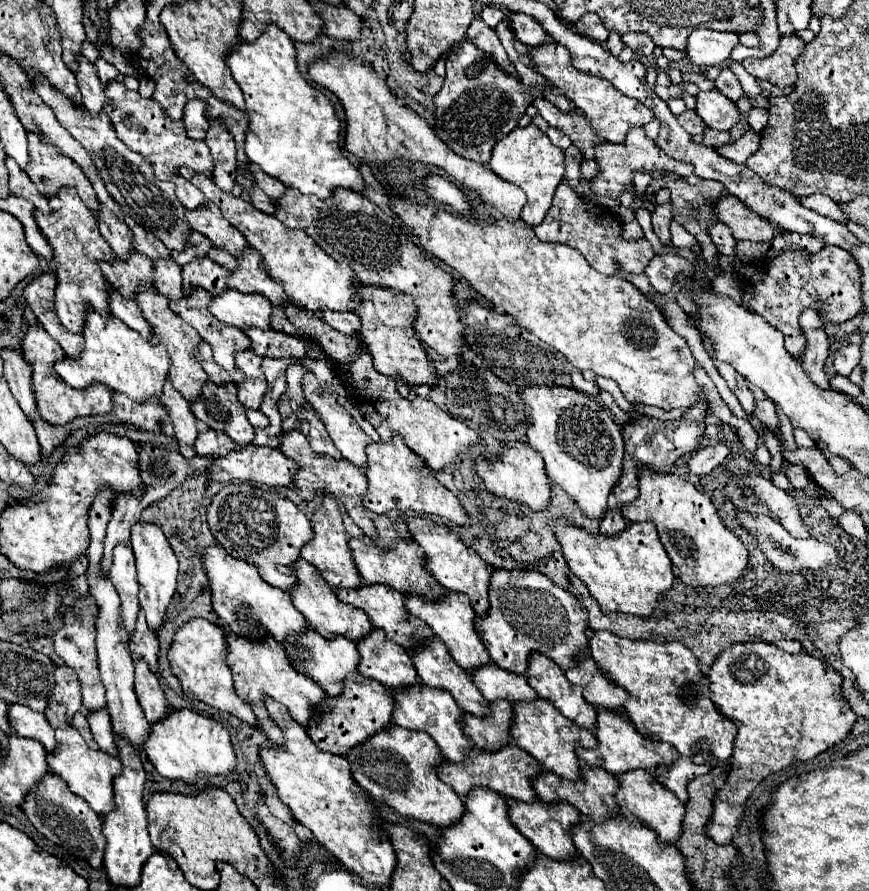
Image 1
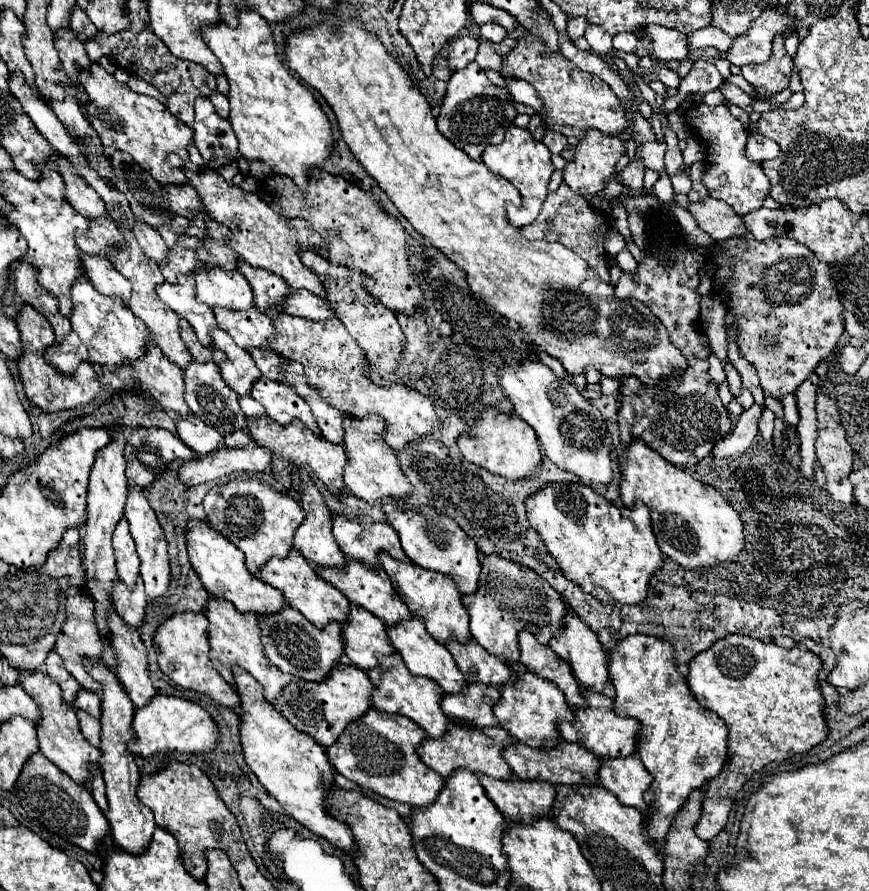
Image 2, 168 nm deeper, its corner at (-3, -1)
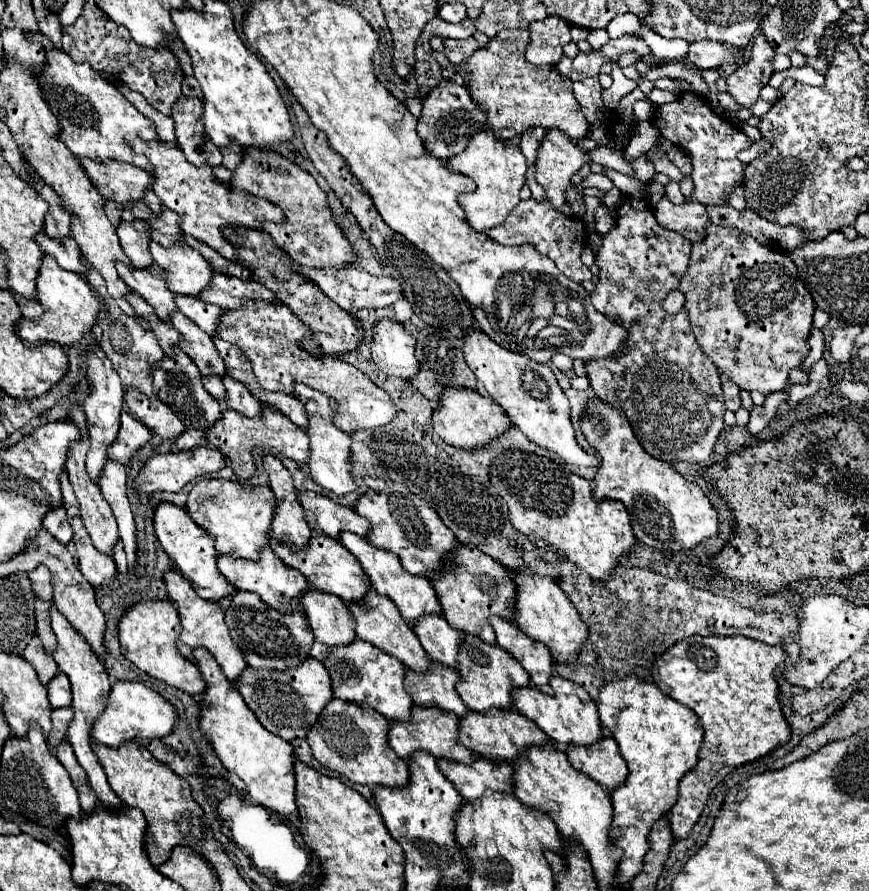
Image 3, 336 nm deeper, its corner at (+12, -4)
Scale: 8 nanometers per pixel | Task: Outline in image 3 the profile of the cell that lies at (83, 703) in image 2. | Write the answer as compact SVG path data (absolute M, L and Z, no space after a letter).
M59 672L47 684L47 692L49 692L49 702L53 708L61 708L61 706L71 704L71 686L69 686L69 678L63 672Z

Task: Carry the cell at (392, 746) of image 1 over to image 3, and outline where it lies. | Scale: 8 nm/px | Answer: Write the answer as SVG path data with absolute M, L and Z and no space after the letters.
M331 700L325 706L325 712L313 724L307 742L311 746L313 756L329 770L339 776L345 776L351 782L365 786L405 786L409 782L407 762L401 760L387 744L389 720L375 712L369 706L349 704L345 700Z

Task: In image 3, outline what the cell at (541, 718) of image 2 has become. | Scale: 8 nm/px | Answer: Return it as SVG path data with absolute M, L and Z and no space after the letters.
M465 636L457 654L457 670L461 680L457 682L457 692L467 708L483 712L487 708L511 708L511 688L513 686L527 686L529 674L527 670L505 650L497 644L485 644L475 636Z

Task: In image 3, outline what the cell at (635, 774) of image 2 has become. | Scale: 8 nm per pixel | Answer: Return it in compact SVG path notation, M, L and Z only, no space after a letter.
M603 736L593 748L567 748L567 756L575 770L597 780L607 790L627 778L627 764L613 736Z

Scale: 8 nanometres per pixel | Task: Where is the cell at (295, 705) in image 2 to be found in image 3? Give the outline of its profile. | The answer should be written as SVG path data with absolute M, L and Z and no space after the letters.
M311 658L297 668L283 670L263 670L263 668L247 668L247 672L233 682L239 694L243 696L245 704L253 710L257 720L273 732L275 736L293 742L297 738L307 738L307 730L313 726L321 710L331 702L331 680L325 666Z

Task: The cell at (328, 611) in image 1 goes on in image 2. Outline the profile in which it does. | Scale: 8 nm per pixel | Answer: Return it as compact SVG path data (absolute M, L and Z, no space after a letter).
M292 549L286 559L272 557L262 567L262 571L256 577L262 579L262 581L266 581L268 585L280 589L284 593L288 605L294 607L294 609L298 609L316 627L324 627L330 621L338 621L338 623L346 623L348 621L348 615L350 615L350 603L348 603L348 599L338 589L334 589L330 583L326 583L324 579L320 579L316 575L316 571L308 565L308 561L296 549Z

